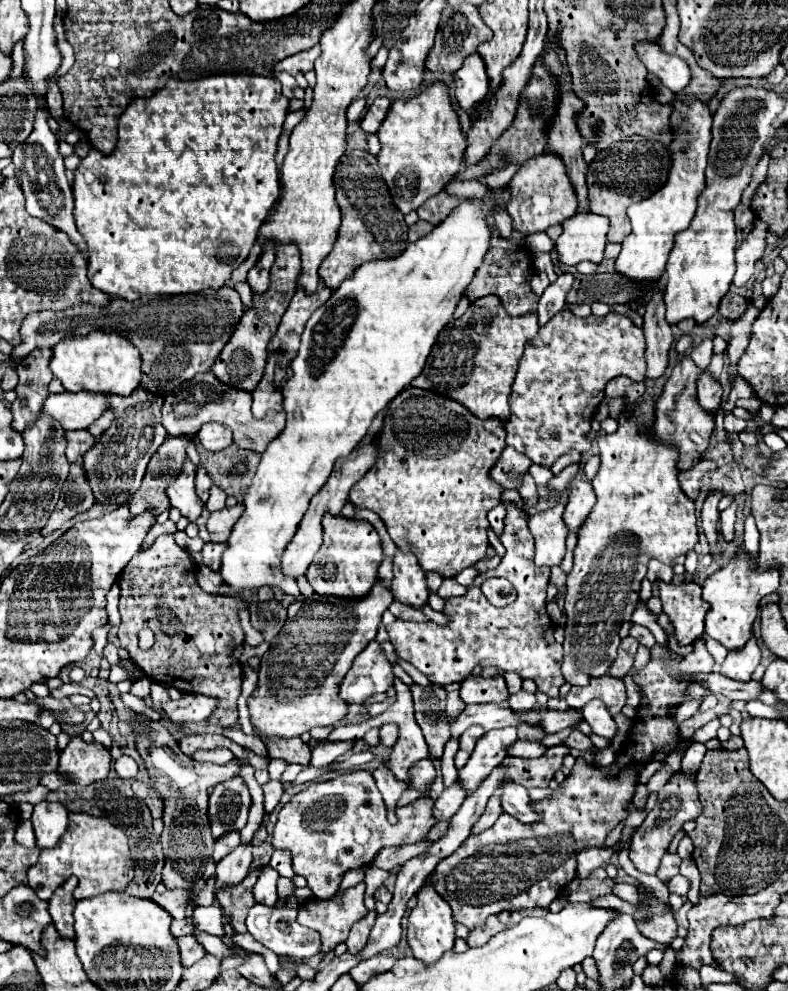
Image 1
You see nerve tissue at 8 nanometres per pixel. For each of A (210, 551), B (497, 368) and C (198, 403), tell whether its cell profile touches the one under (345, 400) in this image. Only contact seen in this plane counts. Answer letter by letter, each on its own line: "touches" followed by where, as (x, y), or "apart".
A: touches (221, 556)
B: touches (430, 352)
C: touches (279, 433)

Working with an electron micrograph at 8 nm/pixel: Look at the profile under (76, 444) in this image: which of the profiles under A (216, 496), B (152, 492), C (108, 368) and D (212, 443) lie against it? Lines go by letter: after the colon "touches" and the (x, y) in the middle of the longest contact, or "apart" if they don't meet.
A: apart
B: apart
C: apart
D: apart

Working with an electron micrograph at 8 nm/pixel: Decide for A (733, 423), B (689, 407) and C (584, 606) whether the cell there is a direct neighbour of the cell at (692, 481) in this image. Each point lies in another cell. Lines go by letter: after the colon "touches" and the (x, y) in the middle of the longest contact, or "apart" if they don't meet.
A: apart
B: touches (692, 466)
C: touches (681, 487)

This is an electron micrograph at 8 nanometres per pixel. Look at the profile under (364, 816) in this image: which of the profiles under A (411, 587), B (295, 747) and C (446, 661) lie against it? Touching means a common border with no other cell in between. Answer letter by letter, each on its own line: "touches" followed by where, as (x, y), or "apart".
A: apart
B: apart
C: apart

